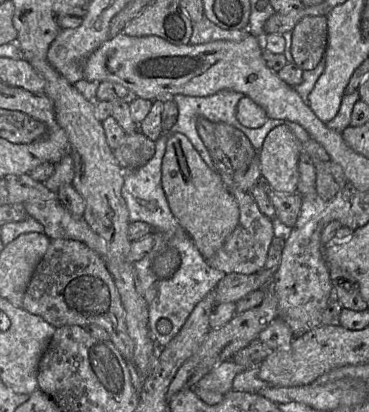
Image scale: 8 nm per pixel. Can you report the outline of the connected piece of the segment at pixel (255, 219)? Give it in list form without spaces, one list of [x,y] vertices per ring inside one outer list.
[[[233,170],[220,171],[226,186],[230,193],[235,197],[239,205],[239,222],[233,233],[225,240],[223,245],[216,253],[206,259],[207,263],[225,273],[254,274],[265,268],[268,258],[268,252],[273,238],[276,236],[276,230],[280,225],[276,220],[265,216],[259,209],[250,192],[245,192],[238,188],[232,179]]]

